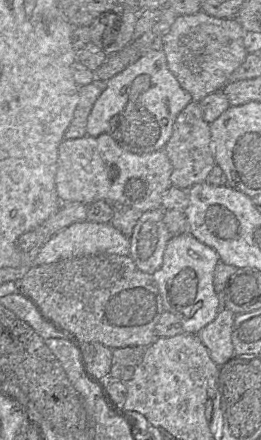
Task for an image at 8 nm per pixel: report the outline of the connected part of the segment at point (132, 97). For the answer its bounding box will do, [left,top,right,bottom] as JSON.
[86,45,192,154]

